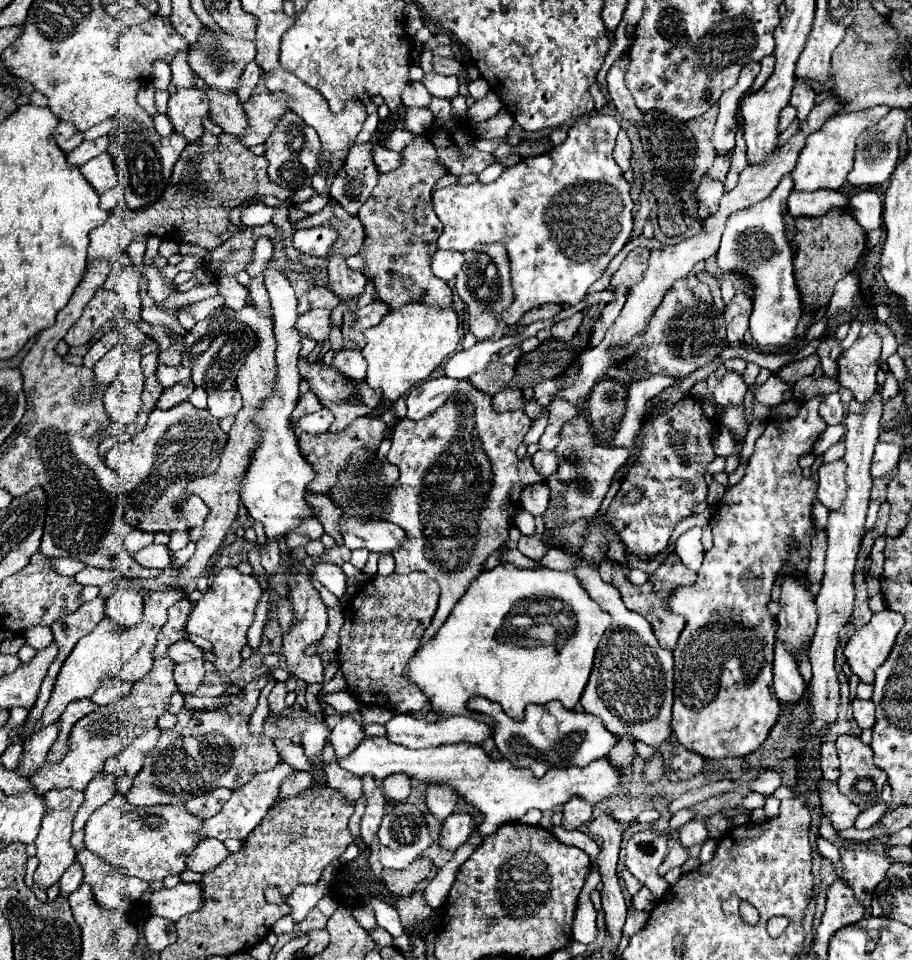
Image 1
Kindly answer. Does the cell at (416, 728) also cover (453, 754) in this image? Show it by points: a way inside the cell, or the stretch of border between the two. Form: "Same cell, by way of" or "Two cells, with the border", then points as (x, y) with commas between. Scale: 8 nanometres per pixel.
Two cells, with the border (385, 736), (392, 743), (417, 750), (456, 743), (480, 746)

